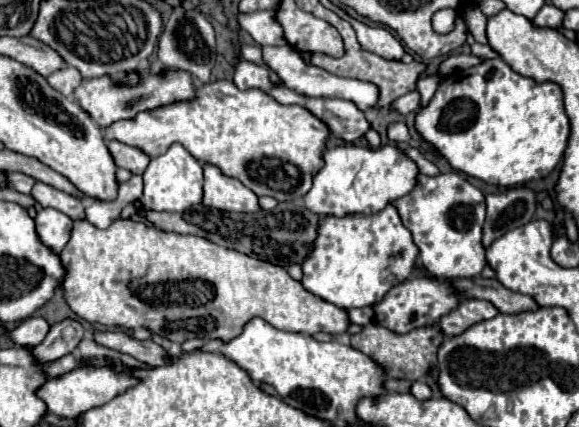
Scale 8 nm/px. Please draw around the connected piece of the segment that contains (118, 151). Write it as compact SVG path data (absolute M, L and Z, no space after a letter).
M116 140L108 142L108 150L110 150L112 158L114 158L114 164L120 166L120 168L130 170L132 174L144 174L146 166L150 162L150 158L144 152L140 152L138 148L126 146L126 144L116 142Z

